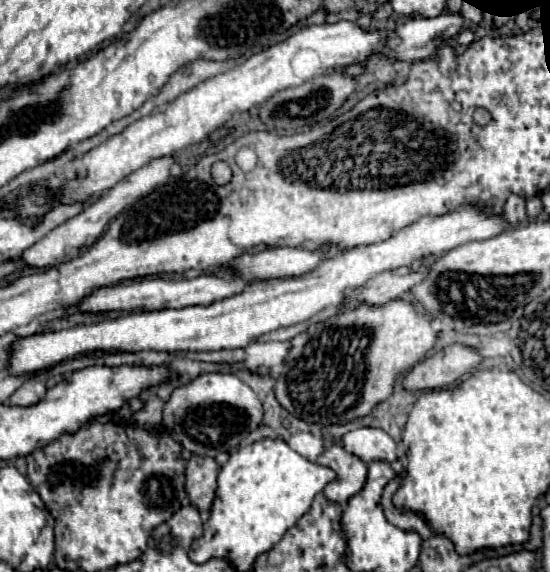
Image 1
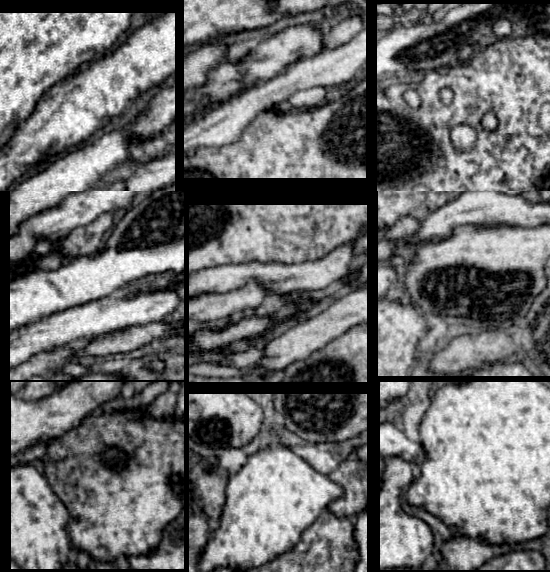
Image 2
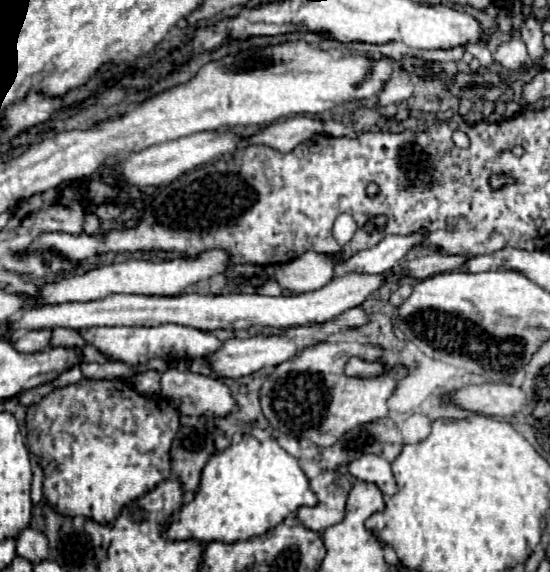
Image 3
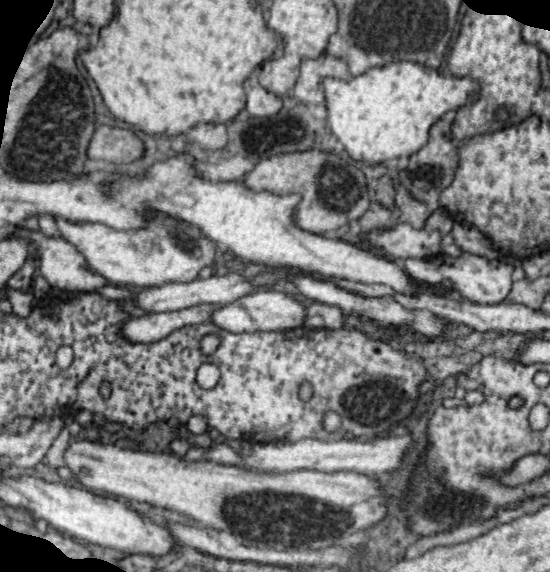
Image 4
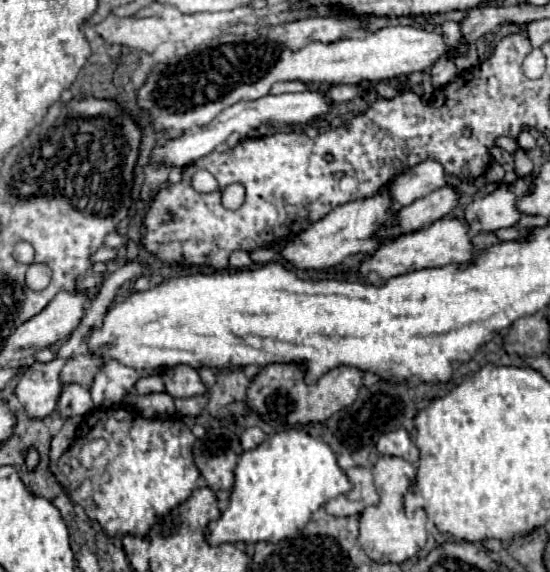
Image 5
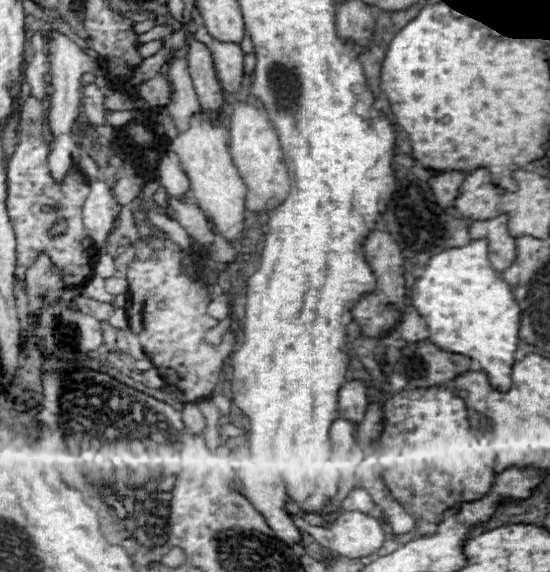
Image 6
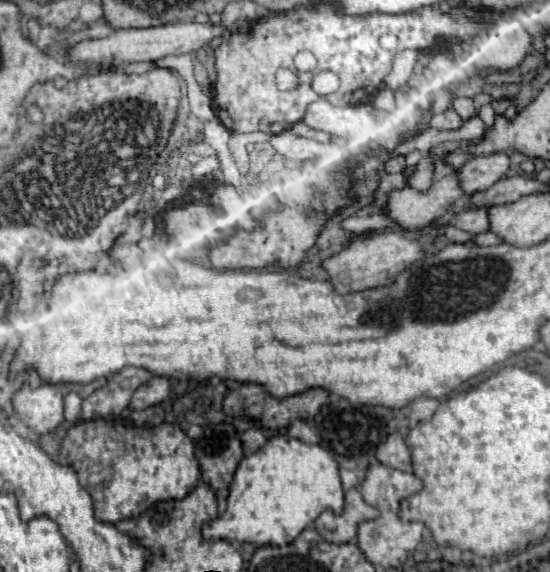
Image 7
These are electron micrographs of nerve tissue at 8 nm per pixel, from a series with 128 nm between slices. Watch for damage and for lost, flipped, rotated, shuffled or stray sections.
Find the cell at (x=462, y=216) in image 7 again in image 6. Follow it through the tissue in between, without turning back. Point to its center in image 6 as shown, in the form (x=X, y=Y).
(x=228, y=61)

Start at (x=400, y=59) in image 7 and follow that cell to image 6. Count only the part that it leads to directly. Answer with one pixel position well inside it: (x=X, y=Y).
(x=39, y=66)

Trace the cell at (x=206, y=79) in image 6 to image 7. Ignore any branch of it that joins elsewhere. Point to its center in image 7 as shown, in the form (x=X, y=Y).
(x=508, y=190)

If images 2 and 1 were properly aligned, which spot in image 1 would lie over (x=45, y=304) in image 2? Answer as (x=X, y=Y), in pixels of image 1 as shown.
(x=36, y=306)

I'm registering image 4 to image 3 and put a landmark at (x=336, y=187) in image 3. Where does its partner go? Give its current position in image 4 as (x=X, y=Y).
(x=242, y=388)

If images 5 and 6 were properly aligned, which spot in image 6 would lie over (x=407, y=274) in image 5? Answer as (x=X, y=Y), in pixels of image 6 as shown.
(x=279, y=154)

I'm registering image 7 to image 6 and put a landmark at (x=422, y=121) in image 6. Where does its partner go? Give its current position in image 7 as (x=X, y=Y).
(x=453, y=423)

